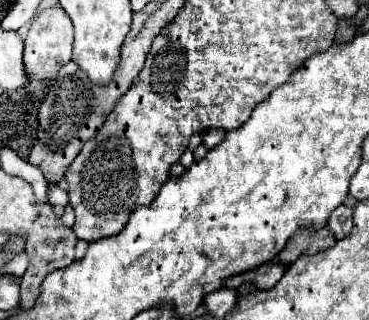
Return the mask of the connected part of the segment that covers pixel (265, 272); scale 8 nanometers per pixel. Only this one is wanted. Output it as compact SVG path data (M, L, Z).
M269 260L269 262L261 264L261 266L255 268L255 270L249 270L249 272L237 274L237 276L231 276L225 286L235 286L235 288L239 288L241 284L253 280L259 288L271 288L271 286L275 286L275 282L279 282L279 278L283 276L285 270L287 270L287 266L285 266L283 262L279 262L279 260Z

